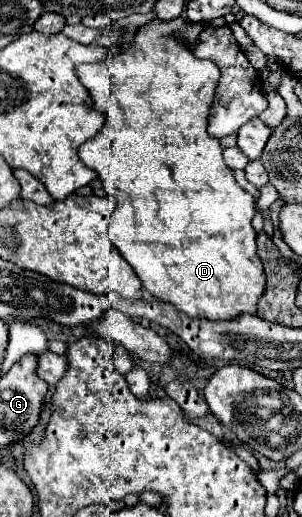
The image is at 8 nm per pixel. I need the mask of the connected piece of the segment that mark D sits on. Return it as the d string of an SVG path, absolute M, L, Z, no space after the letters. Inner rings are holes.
M182 18L168 20L168 22L154 20L154 22L148 22L148 24L144 24L144 26L140 26L136 30L134 44L128 50L112 48L112 54L106 60L96 62L96 64L80 64L76 68L76 74L80 76L80 82L88 88L88 92L90 92L90 96L94 100L94 108L100 110L106 116L104 130L98 132L88 142L84 142L80 146L78 154L80 154L80 160L90 170L96 170L100 174L103 189L116 202L116 210L114 210L112 222L110 222L110 240L120 250L124 260L134 268L134 272L142 280L144 288L150 294L154 294L156 298L160 298L164 302L170 302L176 310L184 312L190 318L204 318L204 320L214 322L214 320L234 320L236 316L242 316L242 314L256 314L256 302L260 300L260 294L264 294L266 276L264 276L264 266L260 264L260 258L256 254L256 230L252 228L252 216L256 214L256 202L254 202L252 194L248 194L246 190L242 190L236 184L236 180L232 176L232 170L222 160L220 142L206 132L208 110L210 110L210 104L214 100L216 82L220 78L218 66L214 62L210 62L210 60L198 60L182 42L176 40L178 32L180 32L180 36L186 36L188 40L196 40L200 30L202 30L202 24L190 24L190 22L182 20Z

